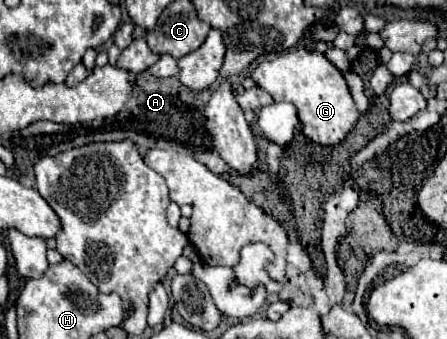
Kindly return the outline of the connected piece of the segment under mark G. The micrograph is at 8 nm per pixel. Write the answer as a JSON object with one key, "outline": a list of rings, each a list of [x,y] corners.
{"outline":[[[289,49],[271,61],[259,63],[249,75],[275,101],[289,101],[299,111],[303,133],[319,145],[337,145],[353,129],[359,111],[347,89],[343,73],[319,51]]]}

